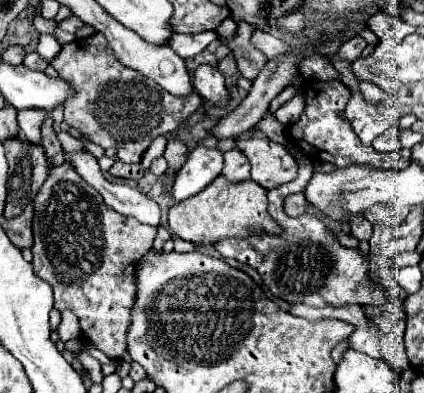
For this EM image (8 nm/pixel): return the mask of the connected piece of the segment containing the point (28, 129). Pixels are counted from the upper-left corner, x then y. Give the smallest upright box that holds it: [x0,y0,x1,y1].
[17,109,49,143]

